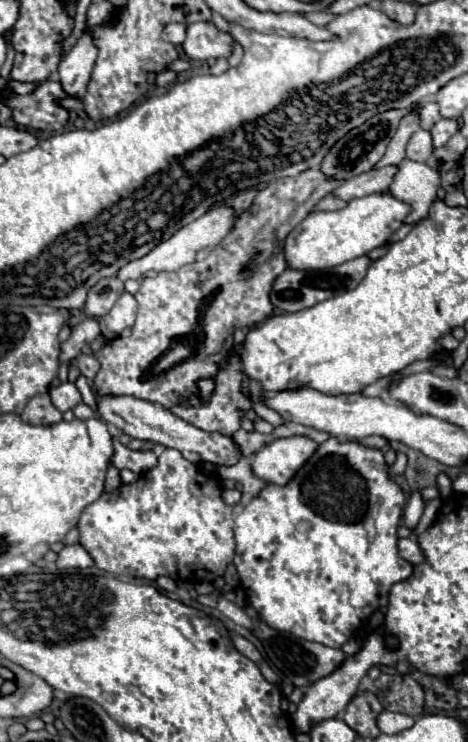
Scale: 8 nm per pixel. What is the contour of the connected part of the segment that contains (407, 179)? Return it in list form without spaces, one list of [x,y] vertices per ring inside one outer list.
[[[404,159],[398,165],[398,173],[388,191],[396,199],[412,205],[412,213],[406,217],[406,223],[418,223],[428,215],[428,207],[436,199],[438,187],[440,175],[434,169],[426,163]]]

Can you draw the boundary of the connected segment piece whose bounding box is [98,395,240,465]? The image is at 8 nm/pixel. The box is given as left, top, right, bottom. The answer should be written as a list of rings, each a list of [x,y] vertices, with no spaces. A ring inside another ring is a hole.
[[[122,395],[122,397],[98,397],[98,411],[100,411],[100,415],[102,415],[102,419],[106,423],[116,425],[118,429],[128,433],[130,437],[178,449],[184,455],[184,459],[188,459],[190,463],[212,461],[216,465],[232,465],[232,463],[236,463],[240,459],[240,451],[238,451],[238,447],[234,445],[234,441],[230,437],[224,437],[220,433],[206,433],[206,431],[182,421],[180,417],[172,415],[164,407],[154,405],[150,401],[128,397],[128,395]]]

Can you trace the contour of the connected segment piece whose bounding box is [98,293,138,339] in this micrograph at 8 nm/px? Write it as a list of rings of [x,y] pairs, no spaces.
[[[124,293],[116,305],[112,307],[112,311],[104,317],[98,319],[100,327],[102,327],[102,335],[108,337],[108,339],[114,339],[118,337],[124,329],[132,327],[134,325],[134,319],[136,319],[136,299],[130,295],[130,293]]]

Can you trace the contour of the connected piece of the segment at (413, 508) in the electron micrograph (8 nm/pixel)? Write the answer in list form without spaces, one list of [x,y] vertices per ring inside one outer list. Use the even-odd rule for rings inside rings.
[[[412,491],[408,501],[406,501],[406,507],[404,507],[404,523],[408,529],[414,529],[418,519],[422,517],[422,511],[424,511],[424,499],[420,495],[420,491]]]

